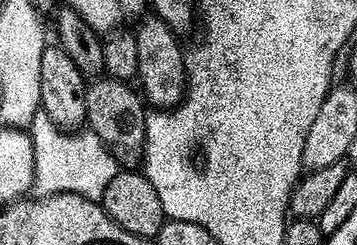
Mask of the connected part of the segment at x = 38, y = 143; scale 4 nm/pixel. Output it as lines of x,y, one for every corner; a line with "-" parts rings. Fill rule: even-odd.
40,110
31,120
29,135
35,155
33,192
36,197
60,196
63,192
68,192
86,200
102,201
105,186
109,186
115,176
117,165
97,134
89,130
60,130

